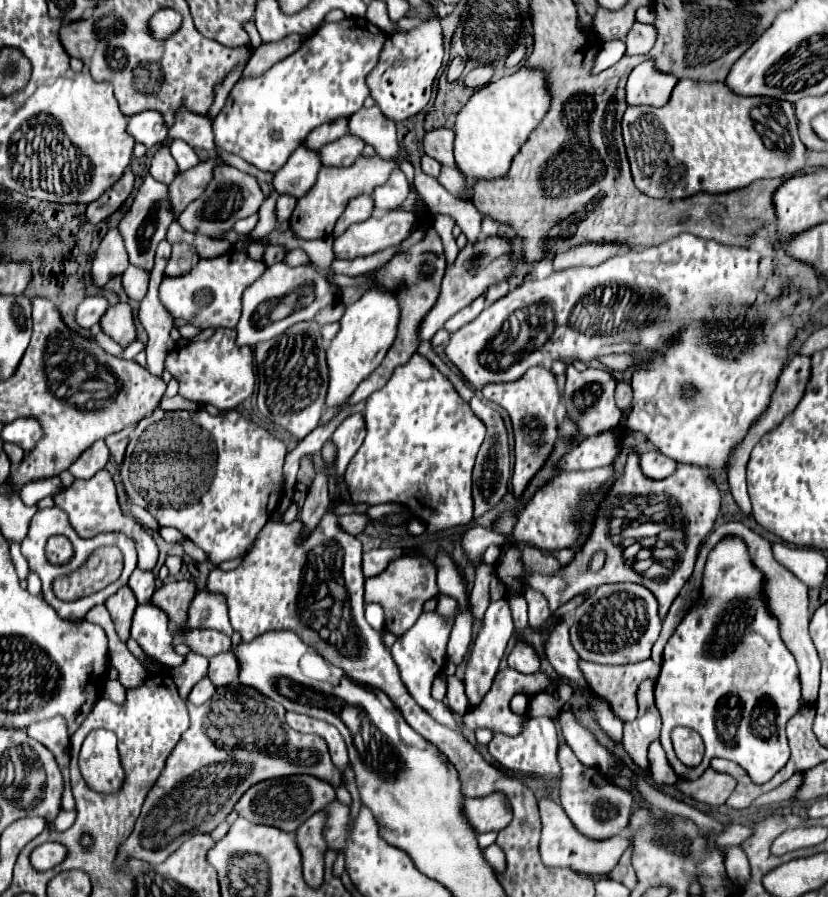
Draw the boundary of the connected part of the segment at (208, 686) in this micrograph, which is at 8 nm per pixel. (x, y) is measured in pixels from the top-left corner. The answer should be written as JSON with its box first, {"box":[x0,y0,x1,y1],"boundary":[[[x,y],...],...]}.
{"box":[188,677,216,705],"boundary":[[[204,677],[204,679],[200,679],[200,681],[192,687],[188,699],[190,699],[190,703],[194,703],[194,705],[202,705],[202,703],[206,703],[206,701],[214,695],[214,691],[216,691],[216,689],[214,689],[214,685],[210,683],[210,679]]]}

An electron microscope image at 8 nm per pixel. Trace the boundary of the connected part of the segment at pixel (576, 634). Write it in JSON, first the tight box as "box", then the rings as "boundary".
{"box":[570,583,662,665],"boundary":[[[614,583],[598,587],[576,611],[570,627],[574,651],[584,661],[602,665],[638,663],[650,657],[652,645],[660,635],[662,619],[652,591],[636,583]]]}

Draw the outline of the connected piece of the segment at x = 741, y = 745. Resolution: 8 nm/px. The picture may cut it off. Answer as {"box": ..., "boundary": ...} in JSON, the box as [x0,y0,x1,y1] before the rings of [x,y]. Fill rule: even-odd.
{"box":[656,537,802,785],"boundary":[[[728,537],[710,551],[702,589],[704,597],[684,617],[684,621],[678,625],[664,647],[664,661],[656,681],[656,707],[662,715],[660,743],[666,751],[670,767],[682,779],[698,779],[710,767],[710,761],[714,757],[726,757],[738,763],[750,775],[750,779],[760,785],[770,779],[766,775],[774,775],[776,771],[780,771],[790,757],[786,723],[802,707],[798,665],[794,661],[794,655],[780,639],[778,623],[766,609],[762,597],[762,573],[750,563],[748,551],[740,539]],[[678,725],[694,729],[706,745],[704,759],[696,769],[684,767],[672,749],[670,731]]]}

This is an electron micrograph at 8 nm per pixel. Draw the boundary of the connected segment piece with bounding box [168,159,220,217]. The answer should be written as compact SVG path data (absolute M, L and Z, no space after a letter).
M208 159L196 167L192 167L190 171L176 175L176 179L168 187L170 207L174 211L174 217L178 217L192 199L198 199L198 195L202 195L204 187L212 179L212 171L214 171L216 163L220 163L220 161Z

